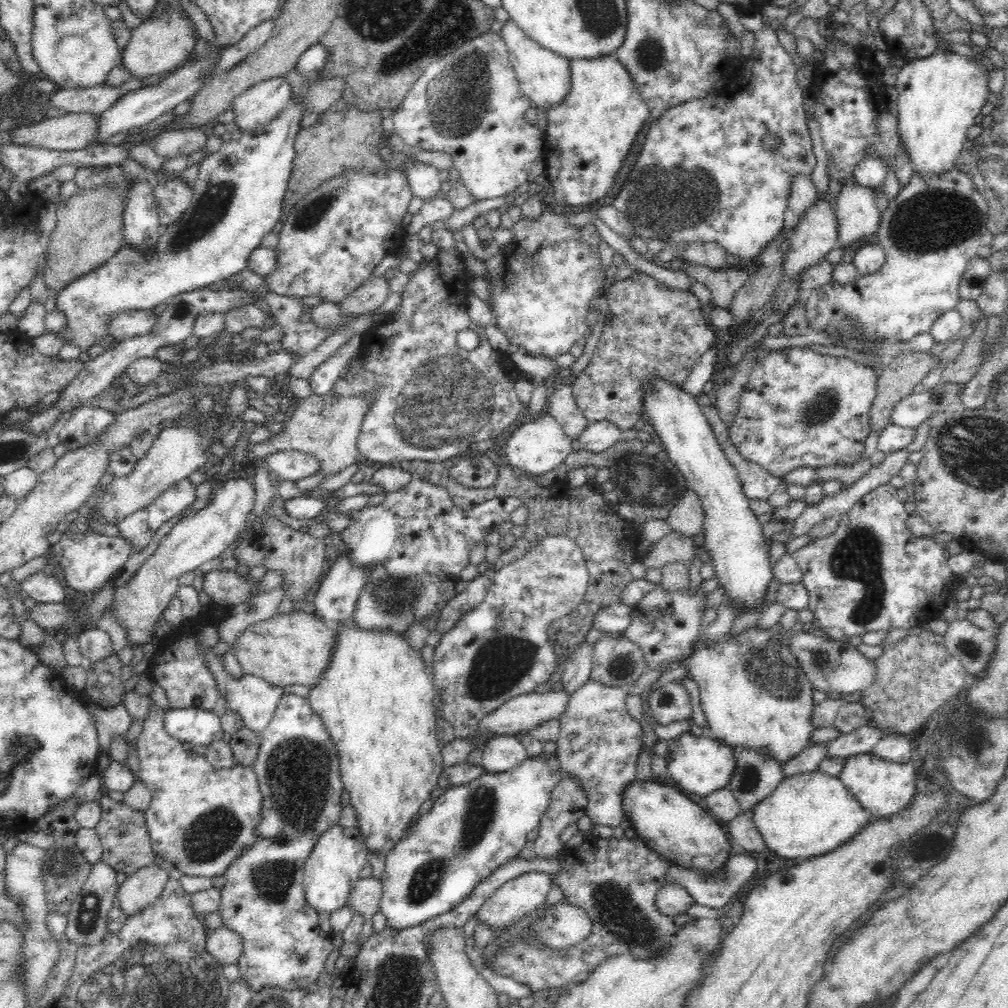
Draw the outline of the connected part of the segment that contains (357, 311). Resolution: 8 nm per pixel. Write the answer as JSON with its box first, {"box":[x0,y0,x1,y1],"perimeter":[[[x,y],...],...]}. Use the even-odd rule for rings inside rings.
{"box":[338,277,388,316],"perimeter":[[[371,277],[344,296],[338,306],[344,315],[358,316],[376,310],[388,297],[388,279]]]}

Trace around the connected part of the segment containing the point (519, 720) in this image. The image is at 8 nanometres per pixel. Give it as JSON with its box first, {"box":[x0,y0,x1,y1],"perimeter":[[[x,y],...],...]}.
{"box":[478,690,571,734],"perimeter":[[[563,690],[534,691],[507,700],[478,725],[481,734],[507,734],[531,731],[550,719],[558,719],[571,697]]]}

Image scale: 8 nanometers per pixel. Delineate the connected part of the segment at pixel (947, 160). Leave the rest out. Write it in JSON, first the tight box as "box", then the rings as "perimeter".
{"box":[895,50,990,176],"perimeter":[[[942,50],[908,61],[897,75],[895,87],[898,91],[898,115],[897,125],[899,137],[904,139],[904,144],[909,154],[915,172],[922,176],[930,174],[942,174],[955,166],[954,162],[962,150],[962,144],[967,141],[966,136],[969,128],[974,124],[976,116],[986,104],[990,89],[988,79],[990,73],[980,69],[980,55],[968,57],[959,55],[949,50]]]}

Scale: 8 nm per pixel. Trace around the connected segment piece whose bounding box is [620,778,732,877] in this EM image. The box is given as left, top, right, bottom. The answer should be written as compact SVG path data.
M634 778L622 790L622 808L625 819L632 823L637 838L662 856L680 866L695 868L702 875L715 876L732 854L722 826L706 809L693 802L687 793L676 790L670 782L661 779L639 780Z

